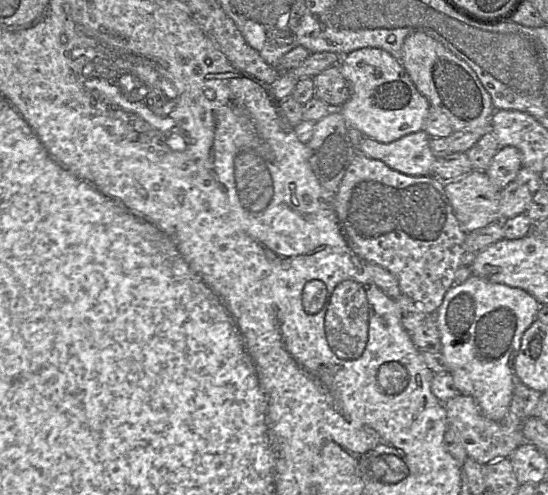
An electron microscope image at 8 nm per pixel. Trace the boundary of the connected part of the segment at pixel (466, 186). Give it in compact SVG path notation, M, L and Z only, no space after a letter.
M472 170L453 181L443 181L453 212L466 233L500 220L500 191L485 171Z

